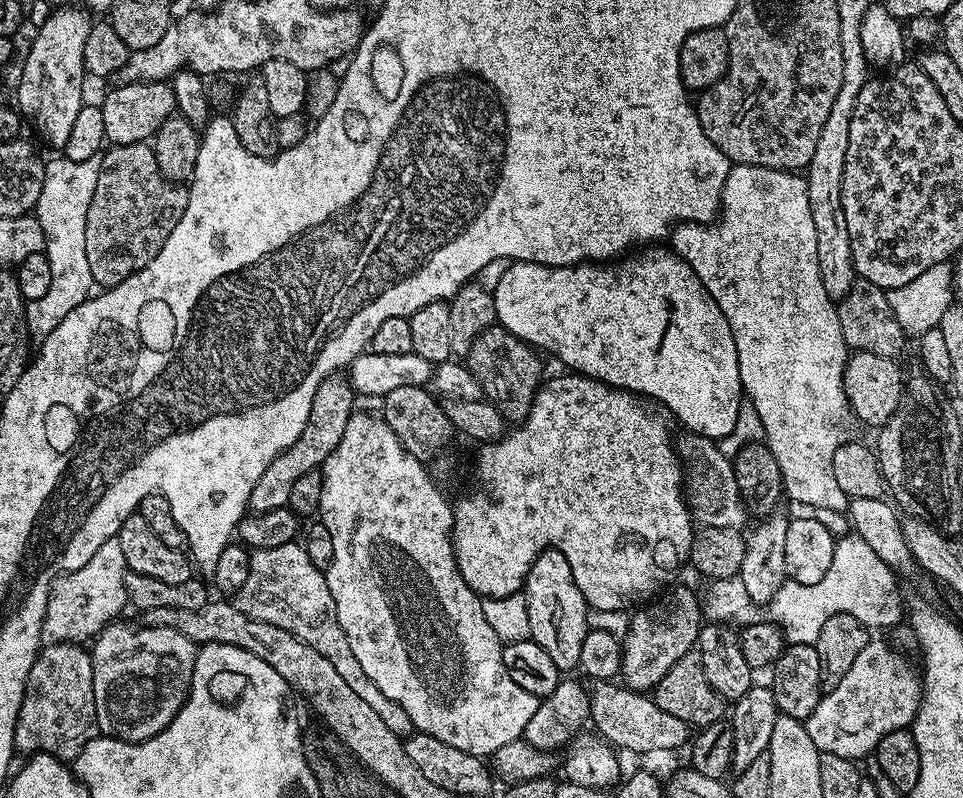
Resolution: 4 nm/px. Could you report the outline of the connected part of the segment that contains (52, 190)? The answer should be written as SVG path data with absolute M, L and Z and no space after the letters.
M67 158L48 160L44 165L44 185L38 196L34 215L44 231L46 255L50 262L50 290L43 298L34 301L36 313L29 315L31 335L43 338L55 332L59 324L72 314L77 306L89 299L94 288L90 274L90 261L86 258L86 220L94 198L94 186L98 186L100 160L93 158L74 162Z

